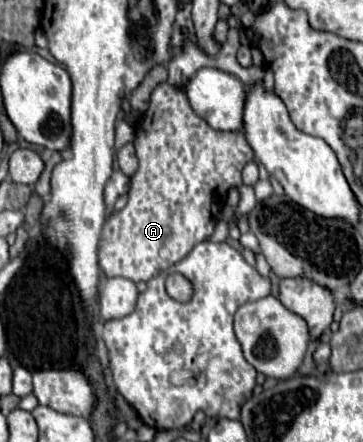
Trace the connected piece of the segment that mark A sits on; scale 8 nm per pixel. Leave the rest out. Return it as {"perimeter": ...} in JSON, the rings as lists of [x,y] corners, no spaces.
{"perimeter":[[[169,82],[159,84],[151,94],[151,104],[137,128],[135,150],[139,170],[131,176],[129,202],[121,212],[115,212],[103,226],[99,240],[99,266],[113,278],[123,276],[133,282],[147,282],[171,264],[179,262],[187,252],[213,234],[217,214],[225,206],[227,192],[241,186],[241,170],[253,160],[253,150],[241,132],[213,130],[201,116],[197,116],[187,100],[183,88]]]}

